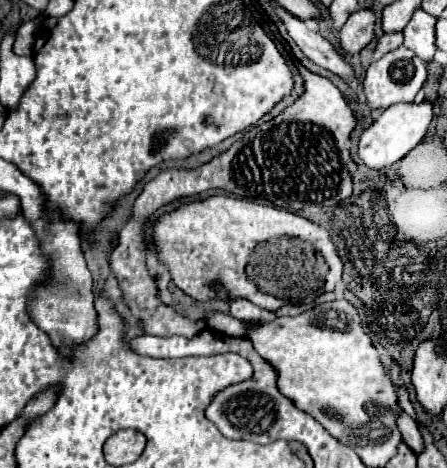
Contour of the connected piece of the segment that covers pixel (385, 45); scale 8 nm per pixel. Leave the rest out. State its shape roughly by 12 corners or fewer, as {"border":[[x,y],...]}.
{"border":[[402,32],[384,34],[376,44],[376,54],[396,50],[402,44]]}

